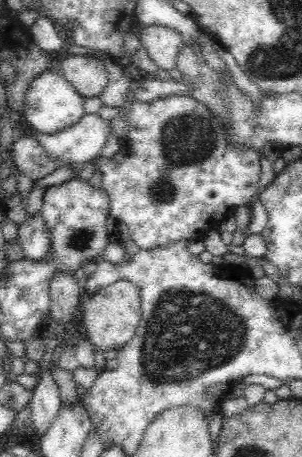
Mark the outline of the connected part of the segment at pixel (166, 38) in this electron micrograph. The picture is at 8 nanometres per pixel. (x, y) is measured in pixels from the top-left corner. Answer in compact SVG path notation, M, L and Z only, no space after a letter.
M148 25L141 26L138 34L144 50L159 69L169 72L176 67L177 53L183 44L183 36L179 32L167 26Z

